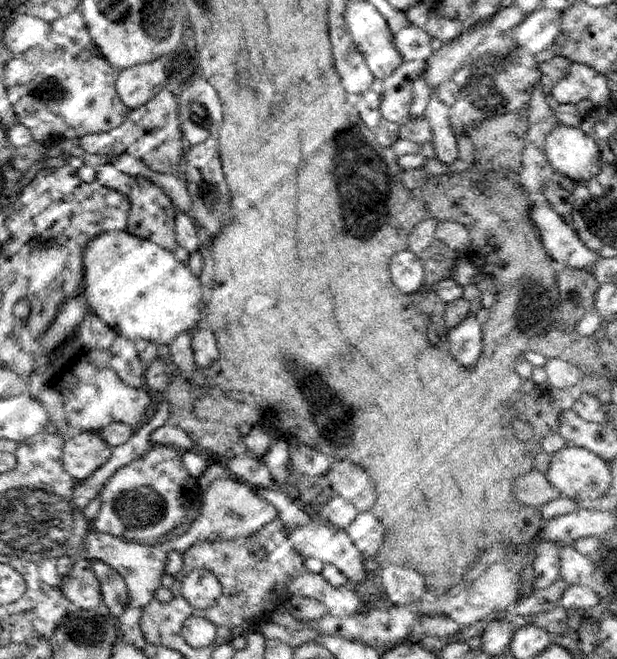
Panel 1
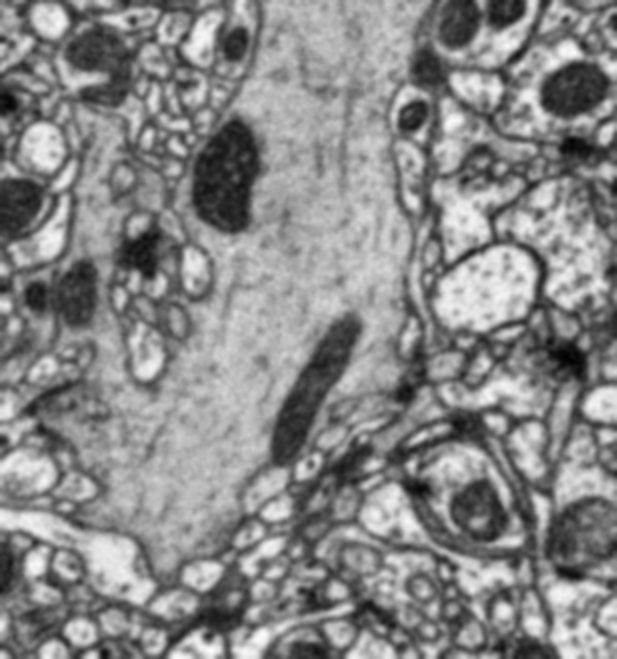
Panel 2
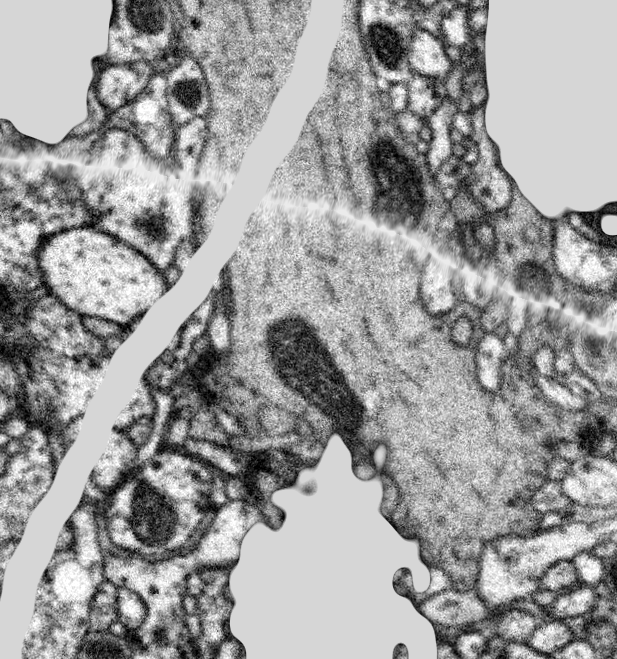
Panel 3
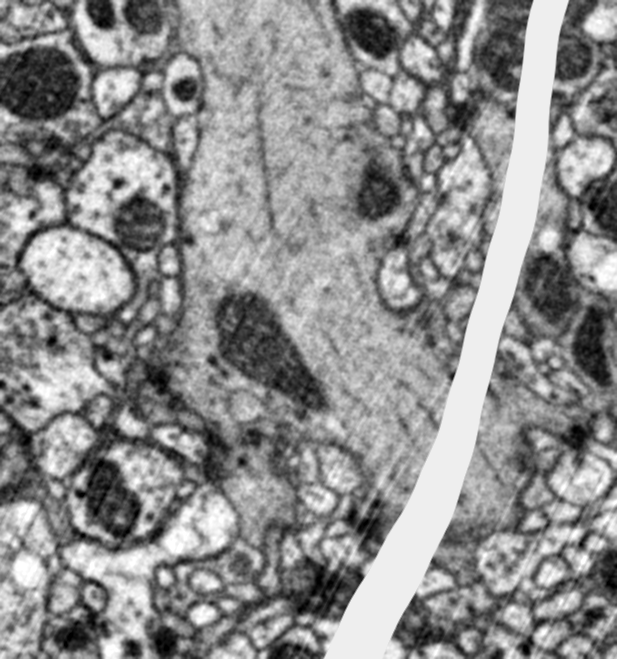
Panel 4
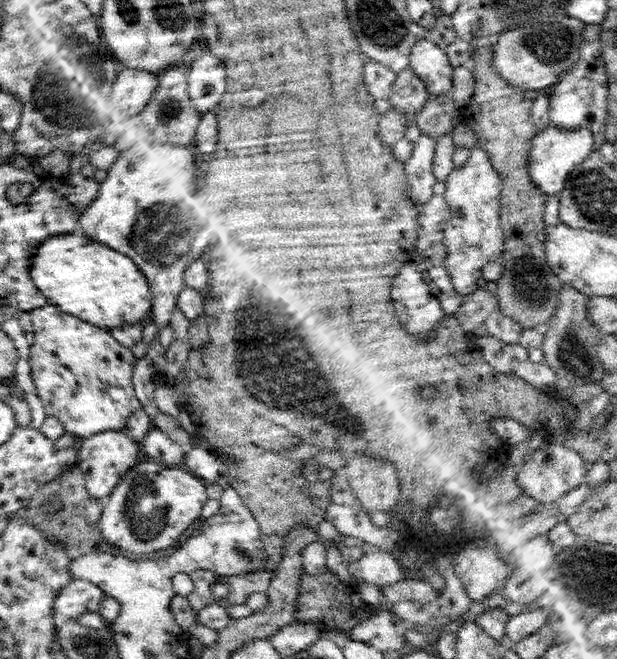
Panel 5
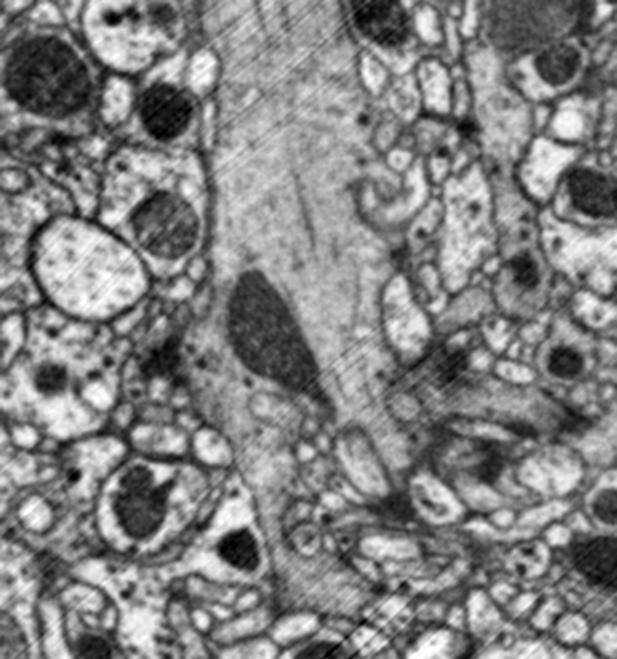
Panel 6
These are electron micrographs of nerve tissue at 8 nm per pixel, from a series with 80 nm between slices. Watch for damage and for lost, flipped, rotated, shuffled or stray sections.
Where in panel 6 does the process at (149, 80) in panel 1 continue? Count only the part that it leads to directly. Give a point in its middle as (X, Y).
(118, 102)

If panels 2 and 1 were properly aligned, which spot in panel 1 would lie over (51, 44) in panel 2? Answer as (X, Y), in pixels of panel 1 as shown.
(553, 51)

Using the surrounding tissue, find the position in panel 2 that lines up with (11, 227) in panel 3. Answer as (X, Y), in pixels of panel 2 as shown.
(580, 239)

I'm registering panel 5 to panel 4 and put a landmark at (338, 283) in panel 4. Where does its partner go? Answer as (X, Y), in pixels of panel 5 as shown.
(354, 292)

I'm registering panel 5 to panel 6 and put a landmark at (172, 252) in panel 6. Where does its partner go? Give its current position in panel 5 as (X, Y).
(170, 260)

